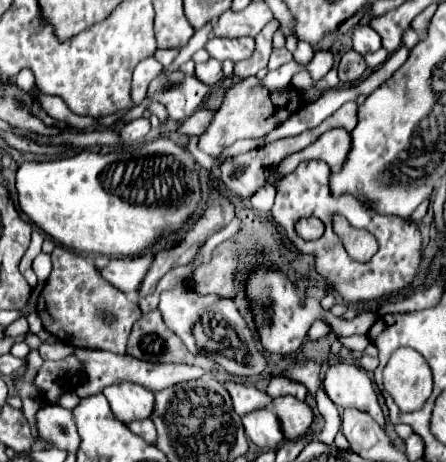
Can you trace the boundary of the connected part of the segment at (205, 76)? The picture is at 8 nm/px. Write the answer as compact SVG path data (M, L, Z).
M210 60L210 62L204 62L204 64L196 64L196 72L200 80L206 80L210 86L214 86L220 78L222 78L222 62L218 60Z

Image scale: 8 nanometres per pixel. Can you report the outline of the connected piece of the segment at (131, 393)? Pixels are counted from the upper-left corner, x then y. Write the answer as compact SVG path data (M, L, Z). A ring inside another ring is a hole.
M120 382L108 386L102 390L102 394L108 398L112 414L122 422L142 420L152 414L154 396L144 386L138 386L134 382Z

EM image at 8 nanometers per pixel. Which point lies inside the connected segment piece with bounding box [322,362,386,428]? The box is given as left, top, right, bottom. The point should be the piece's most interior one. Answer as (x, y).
(347, 386)

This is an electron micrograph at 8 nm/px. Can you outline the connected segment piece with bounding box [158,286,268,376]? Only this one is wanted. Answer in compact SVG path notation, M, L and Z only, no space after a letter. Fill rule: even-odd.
M186 286L172 288L160 294L158 304L166 326L186 344L192 354L204 354L220 364L228 374L234 376L260 376L268 370L268 360L262 350L258 350L258 338L254 330L248 326L246 318L240 314L236 304L228 298L220 296L198 296ZM196 324L204 326L200 342L196 346Z

